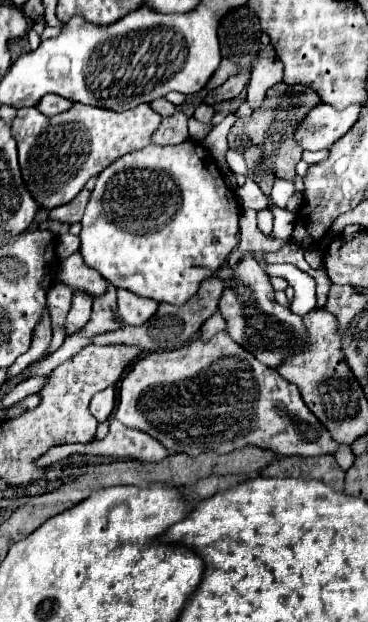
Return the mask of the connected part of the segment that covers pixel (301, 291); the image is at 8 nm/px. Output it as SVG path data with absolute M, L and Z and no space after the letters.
M271 264L271 266L267 266L267 270L273 270L273 276L285 278L289 282L289 286L295 290L295 298L291 302L291 310L295 310L295 314L305 316L307 312L317 308L313 276L301 272L293 264Z

